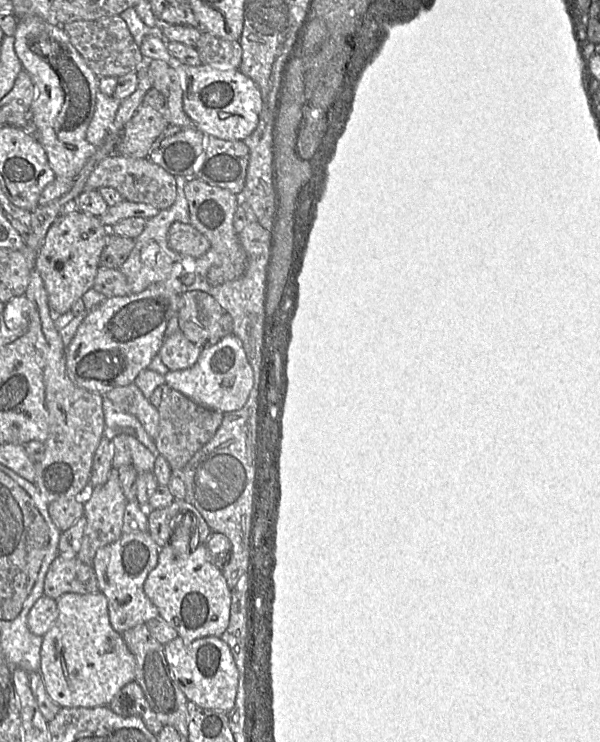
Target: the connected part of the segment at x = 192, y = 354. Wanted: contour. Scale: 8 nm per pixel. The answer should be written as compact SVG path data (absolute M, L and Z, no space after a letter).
M180 330L164 339L159 355L170 371L185 370L193 366L202 348L189 341Z

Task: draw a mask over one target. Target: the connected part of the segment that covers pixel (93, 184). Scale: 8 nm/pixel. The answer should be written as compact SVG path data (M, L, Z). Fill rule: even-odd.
M118 153L105 158L95 167L86 181L85 191L99 190L103 187L117 190L126 201L148 204L160 211L170 208L177 198L175 176L148 158L133 159L123 157Z

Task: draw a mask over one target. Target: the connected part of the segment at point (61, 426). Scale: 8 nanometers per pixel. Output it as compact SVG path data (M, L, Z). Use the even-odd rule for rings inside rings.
M35 268L25 292L29 301L27 334L42 357L45 386L45 407L48 412L49 433L42 460L35 463L35 485L46 503L72 499L88 485L95 451L105 435L103 396L77 387L68 377L65 364L66 347L55 326L55 314L48 302L47 292Z

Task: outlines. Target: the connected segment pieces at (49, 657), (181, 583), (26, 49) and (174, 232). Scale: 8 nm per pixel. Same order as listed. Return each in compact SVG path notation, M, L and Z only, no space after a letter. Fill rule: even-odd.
M98 591L65 593L57 600L58 618L43 635L40 675L50 699L61 708L107 706L135 677L135 658L110 624L108 601Z
M190 518L179 521L169 542L160 548L157 565L148 574L143 589L150 601L157 607L159 617L171 625L184 641L193 641L207 636L221 637L229 624L231 590L222 571L211 560L206 544L191 544Z
M23 16L18 19L13 36L14 49L23 70L30 74L34 82L35 98L31 105L30 121L36 128L37 140L44 148L56 178L75 179L97 150L86 140L86 132L95 114L98 93L101 93L100 77L89 68L60 26L49 24L38 16Z
M173 223L168 232L168 243L177 253L194 258L210 250L209 240L190 223Z

